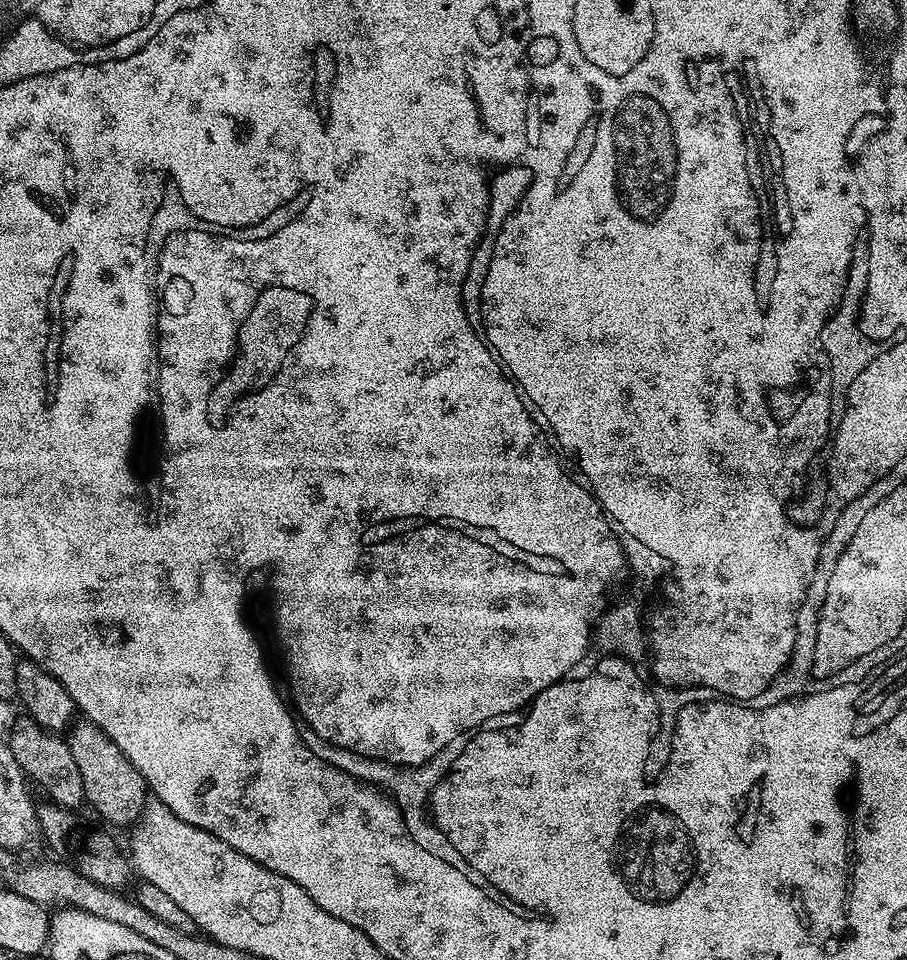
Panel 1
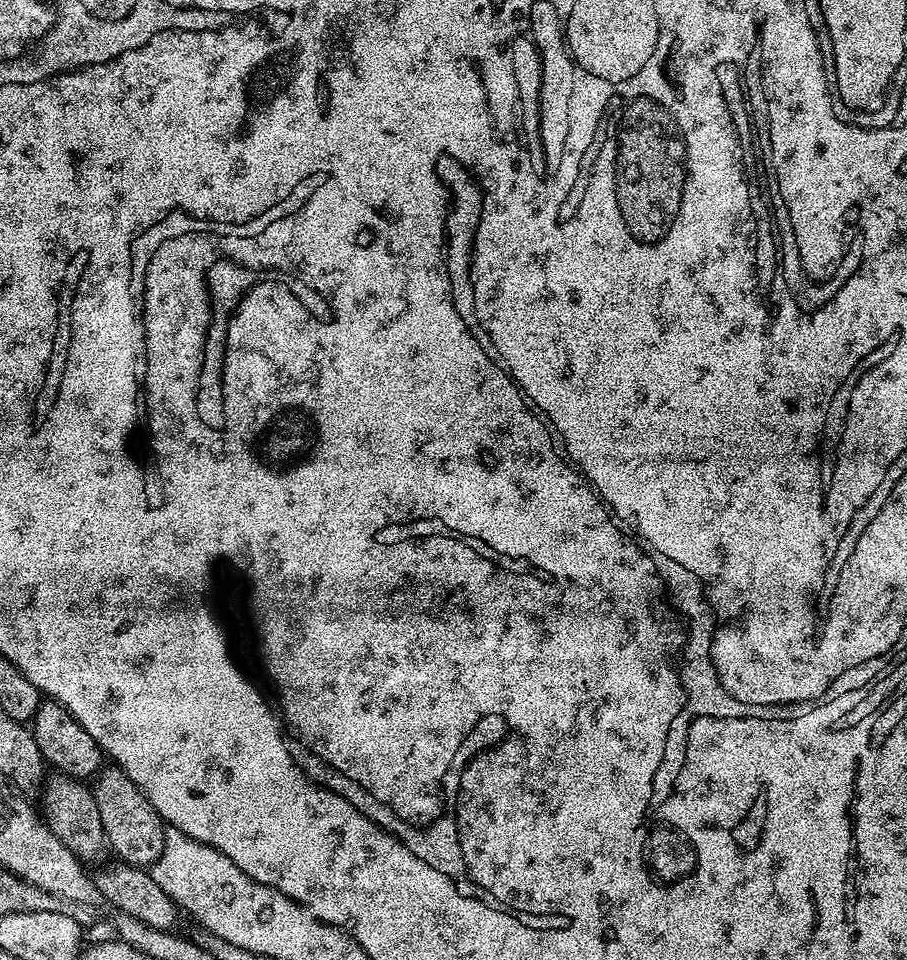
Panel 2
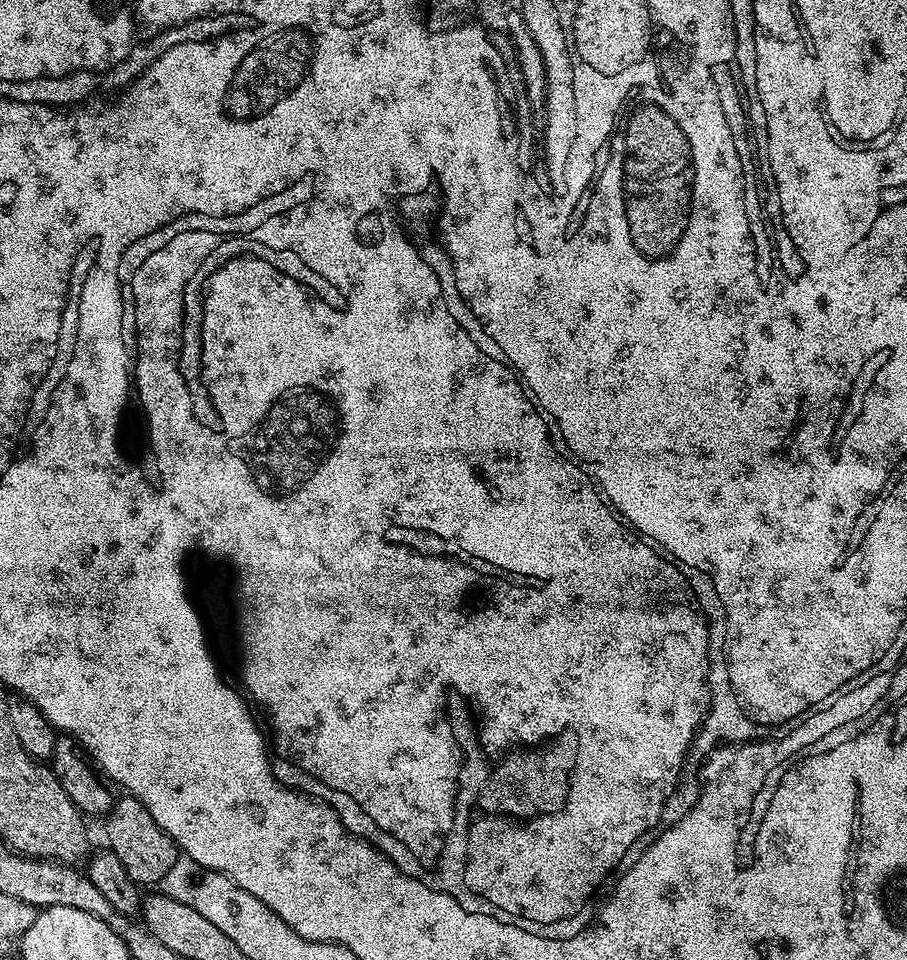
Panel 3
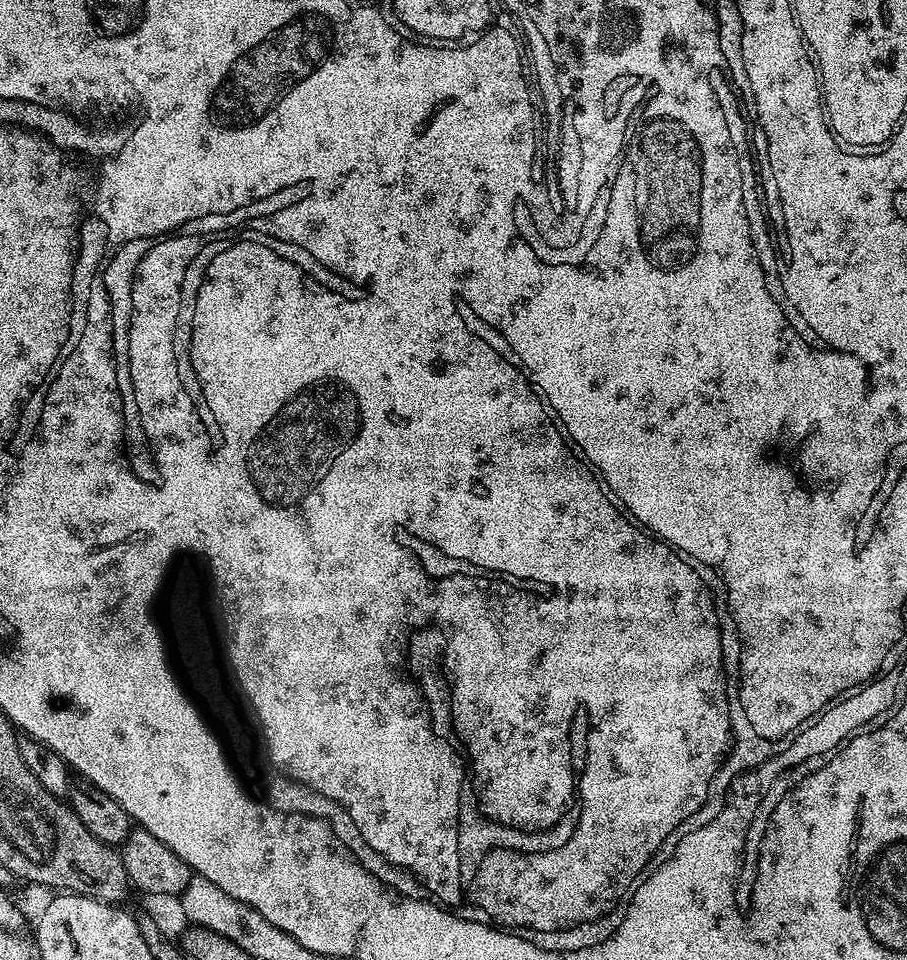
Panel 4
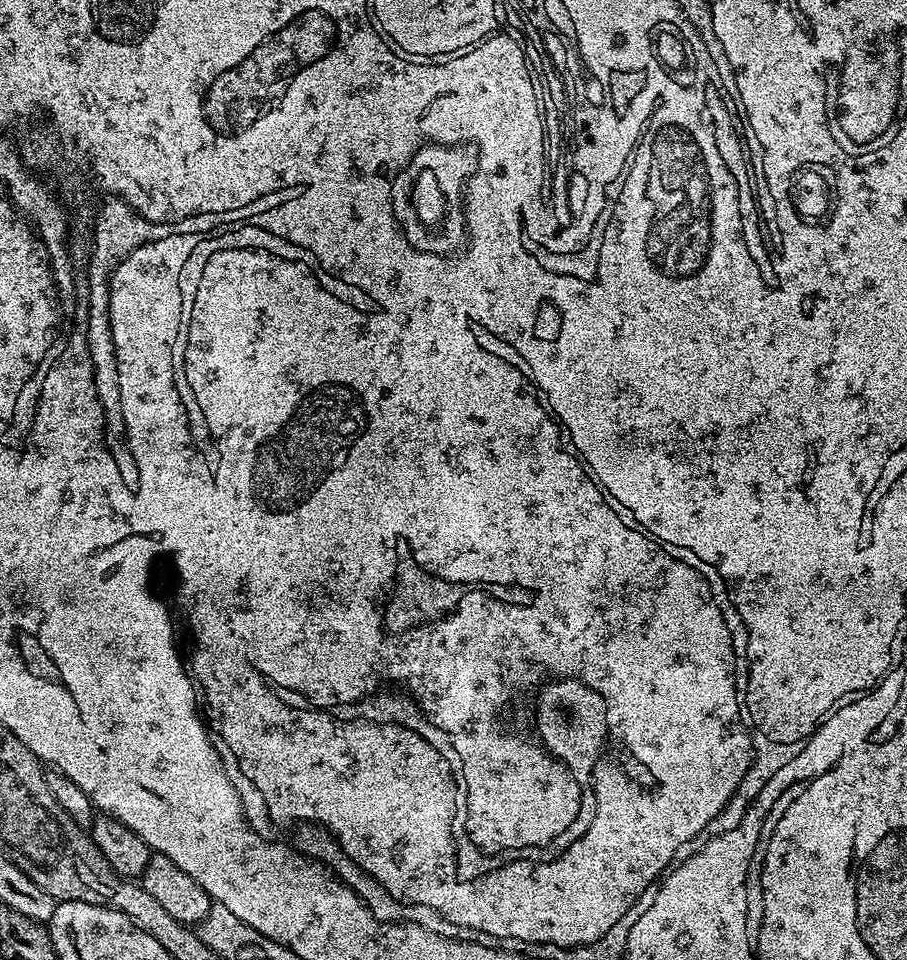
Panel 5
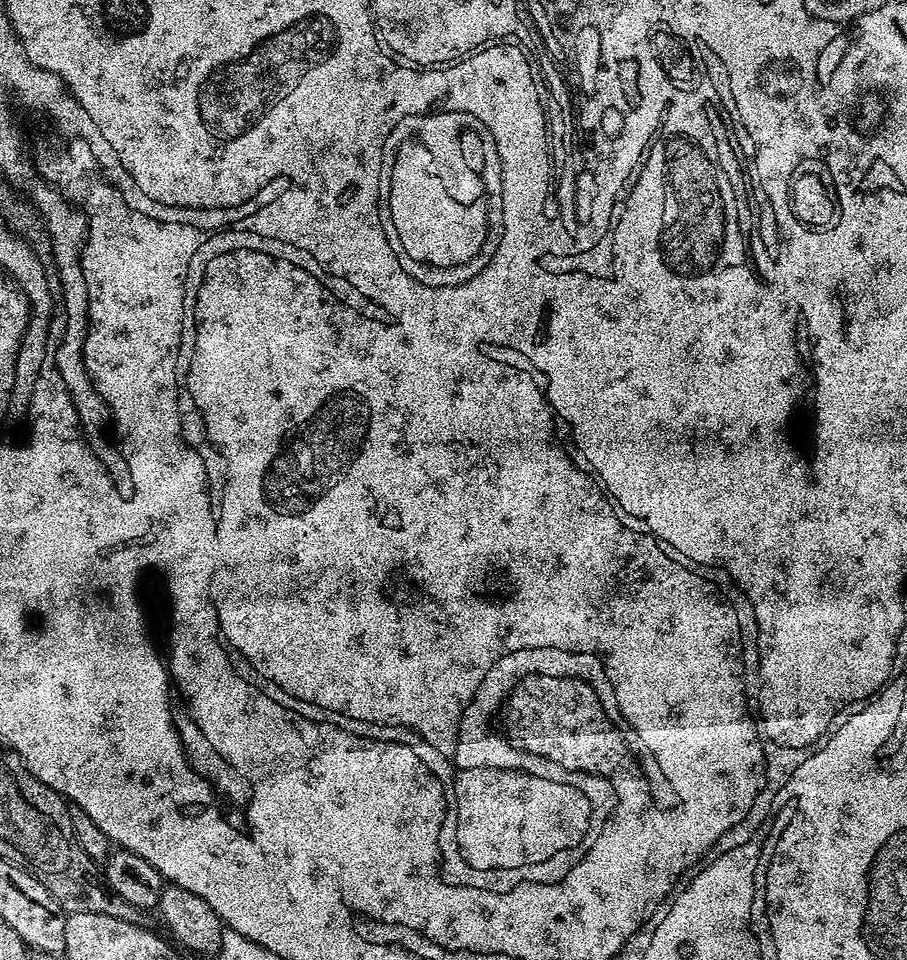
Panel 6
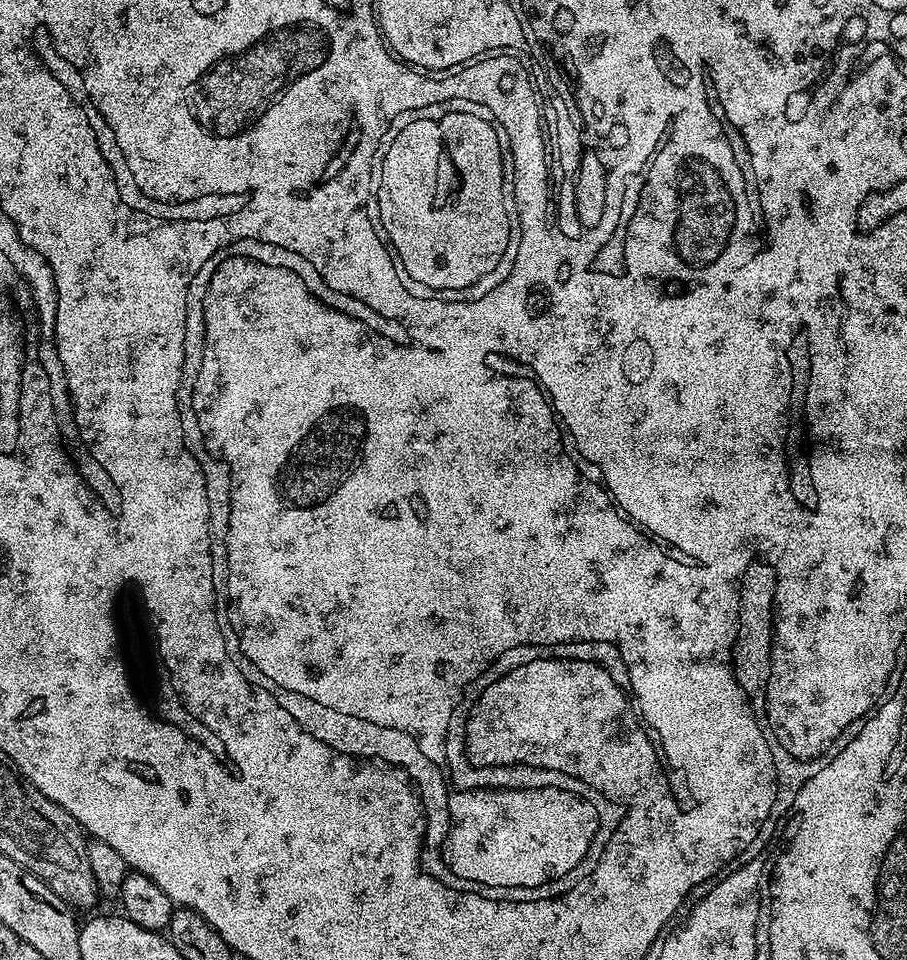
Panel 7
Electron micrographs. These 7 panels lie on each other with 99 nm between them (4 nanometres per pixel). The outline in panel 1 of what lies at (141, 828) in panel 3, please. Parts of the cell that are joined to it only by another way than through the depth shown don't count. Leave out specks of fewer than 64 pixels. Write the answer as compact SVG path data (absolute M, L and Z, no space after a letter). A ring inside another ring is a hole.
M83 718L71 725L66 739L70 754L74 754L74 763L82 774L87 807L92 807L106 823L113 824L116 828L127 829L135 825L150 799L150 793L142 774L138 774L130 758L126 758L126 754L122 754L122 750L118 750L118 746L114 746L114 742L110 742L110 738L102 730L98 730L98 726Z

